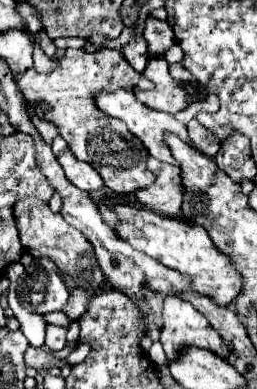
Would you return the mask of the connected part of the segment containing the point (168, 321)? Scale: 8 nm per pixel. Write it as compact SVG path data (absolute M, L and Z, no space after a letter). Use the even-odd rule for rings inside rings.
M175 295L165 299L163 305L163 329L161 329L161 345L167 353L167 359L177 357L185 347L209 349L221 359L227 359L229 347L221 339L221 335L211 327L205 315L201 315L189 301L183 301Z

